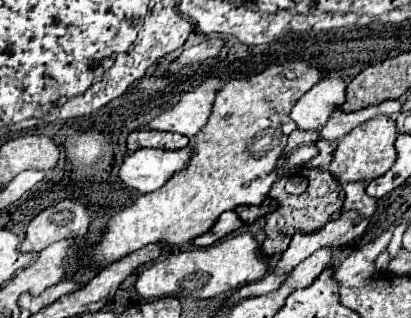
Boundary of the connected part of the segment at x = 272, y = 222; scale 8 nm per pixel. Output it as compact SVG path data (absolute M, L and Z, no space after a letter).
M303 170L303 174L297 174L293 178L293 184L303 186L301 190L293 190L293 194L285 188L287 178L281 178L273 184L269 196L279 202L279 208L273 214L265 216L265 242L261 244L261 252L265 256L281 254L287 246L293 234L307 234L307 232L317 232L323 228L329 220L337 220L341 216L341 206L343 206L343 190L341 184L331 176L329 172L323 170Z

